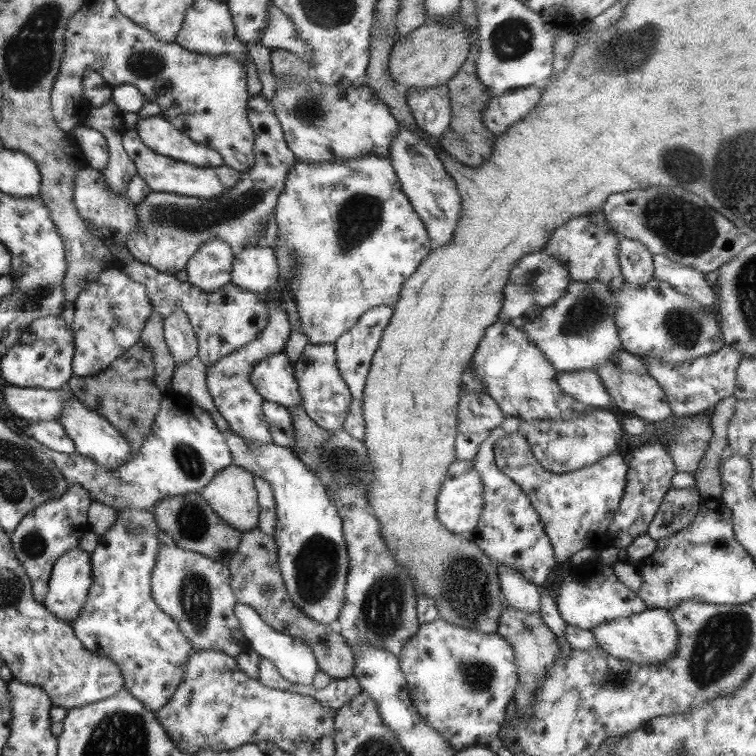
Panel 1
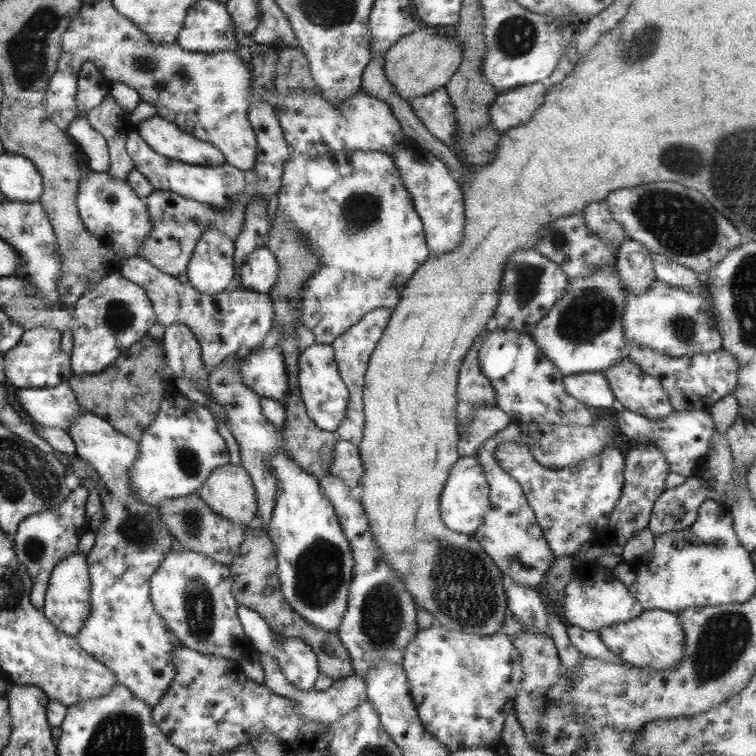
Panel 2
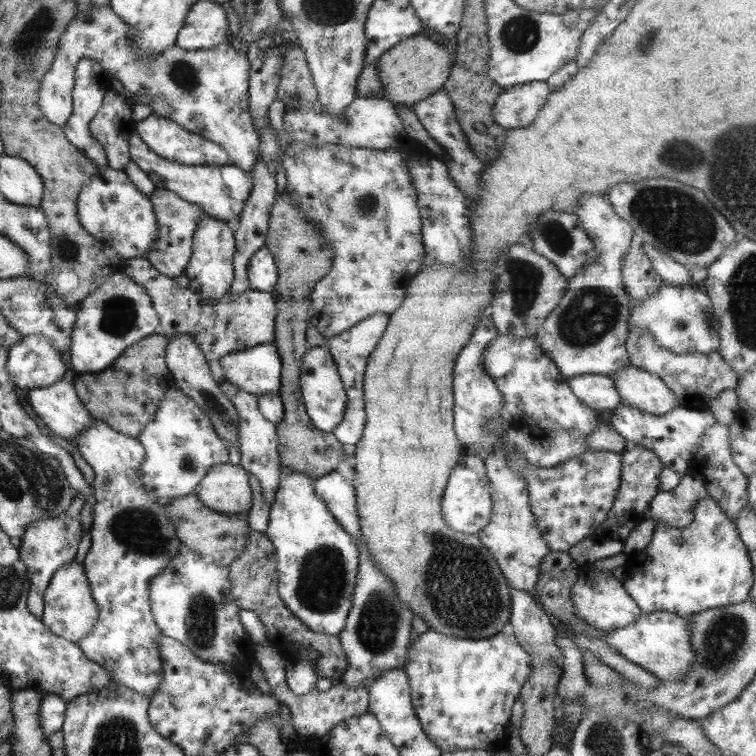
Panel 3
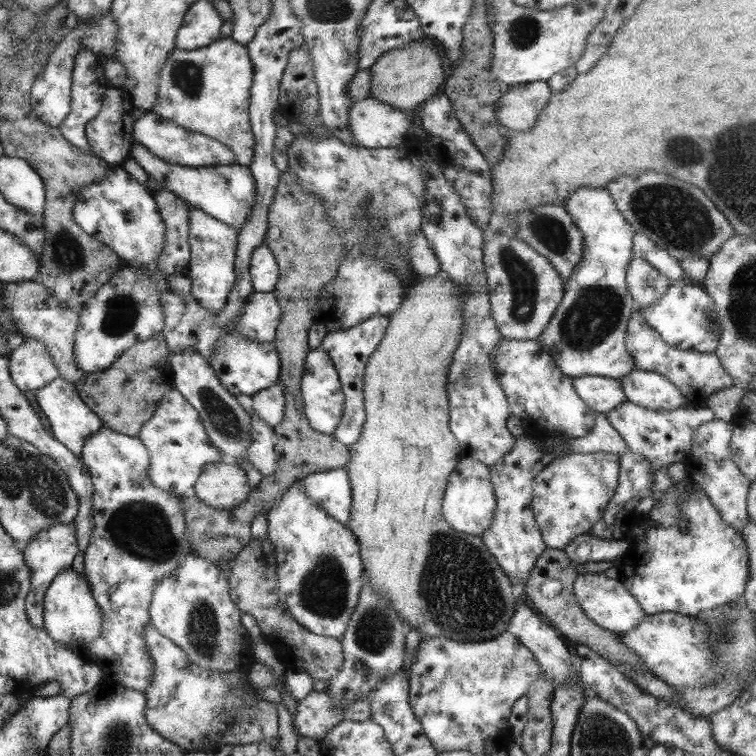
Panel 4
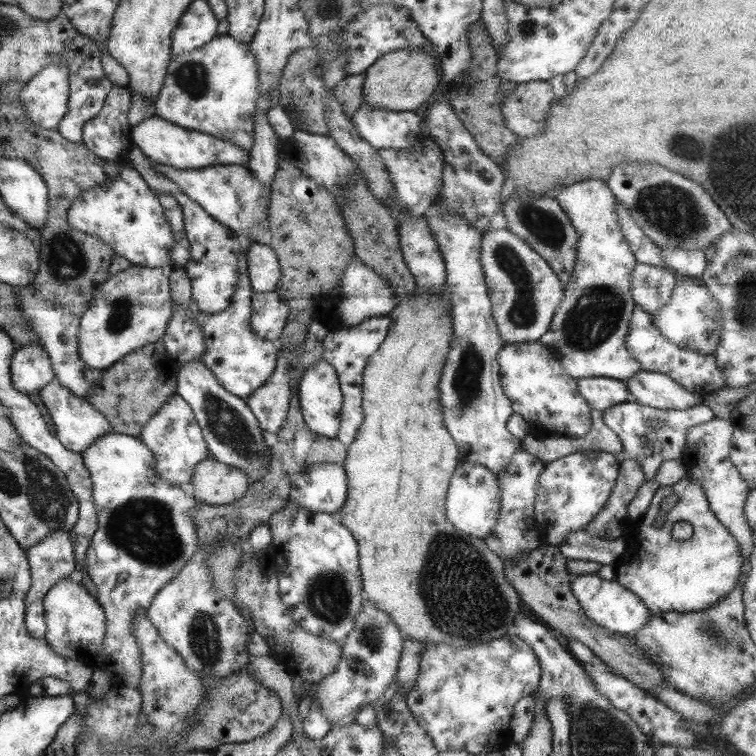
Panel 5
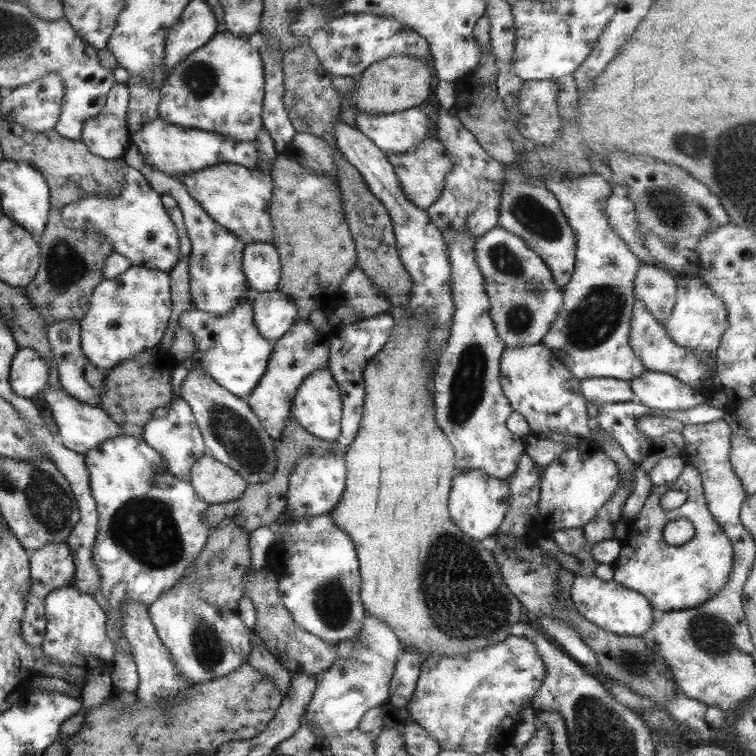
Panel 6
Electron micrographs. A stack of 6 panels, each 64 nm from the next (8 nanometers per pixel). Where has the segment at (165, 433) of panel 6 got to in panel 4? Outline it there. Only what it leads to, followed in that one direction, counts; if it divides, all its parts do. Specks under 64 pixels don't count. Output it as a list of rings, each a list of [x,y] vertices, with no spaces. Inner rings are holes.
[[[175,388],[165,391],[153,416],[141,426],[136,437],[149,452],[149,482],[159,490],[167,490],[177,496],[181,496],[187,488],[193,486],[198,474],[201,474],[201,466],[221,461],[221,453],[209,443],[209,437],[197,411]]]

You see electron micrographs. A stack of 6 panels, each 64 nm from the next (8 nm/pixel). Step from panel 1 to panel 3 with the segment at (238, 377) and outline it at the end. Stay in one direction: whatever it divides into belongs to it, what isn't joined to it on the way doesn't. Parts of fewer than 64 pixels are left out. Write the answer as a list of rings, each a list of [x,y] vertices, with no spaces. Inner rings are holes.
[[[219,378],[216,382],[221,394],[237,410],[237,440],[239,440],[238,450],[240,452],[240,463],[238,465],[245,473],[248,473],[249,477],[255,476],[257,478],[263,502],[270,505],[273,502],[273,497],[275,497],[280,475],[275,425],[261,415],[261,412],[257,409],[257,399],[255,399],[254,394],[237,389],[235,385],[223,378]]]

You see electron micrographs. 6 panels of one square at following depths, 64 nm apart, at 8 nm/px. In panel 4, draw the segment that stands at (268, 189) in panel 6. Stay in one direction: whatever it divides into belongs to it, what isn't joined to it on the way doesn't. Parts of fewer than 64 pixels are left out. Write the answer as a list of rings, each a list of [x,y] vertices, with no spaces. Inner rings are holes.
[[[133,141],[129,155],[136,163],[161,184],[163,189],[176,194],[181,200],[189,205],[200,209],[215,221],[241,229],[244,221],[252,210],[255,201],[255,184],[251,172],[246,166],[239,164],[189,167],[179,166],[161,161],[160,158],[152,156],[141,144]]]

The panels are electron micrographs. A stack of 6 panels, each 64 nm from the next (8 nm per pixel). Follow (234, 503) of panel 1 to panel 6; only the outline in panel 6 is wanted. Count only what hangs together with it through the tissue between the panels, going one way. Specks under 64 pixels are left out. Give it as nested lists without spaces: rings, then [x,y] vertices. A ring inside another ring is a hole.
[[[207,452],[191,465],[188,481],[197,498],[209,505],[237,500],[248,485],[235,471]]]

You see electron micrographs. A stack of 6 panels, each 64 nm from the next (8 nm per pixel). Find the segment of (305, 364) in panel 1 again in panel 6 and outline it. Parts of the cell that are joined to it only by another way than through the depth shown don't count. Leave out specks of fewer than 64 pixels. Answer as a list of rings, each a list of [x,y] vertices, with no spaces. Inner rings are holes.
[[[319,369],[307,375],[298,385],[295,396],[291,400],[289,414],[307,433],[322,441],[333,442],[340,433],[342,402],[337,383],[329,369]]]

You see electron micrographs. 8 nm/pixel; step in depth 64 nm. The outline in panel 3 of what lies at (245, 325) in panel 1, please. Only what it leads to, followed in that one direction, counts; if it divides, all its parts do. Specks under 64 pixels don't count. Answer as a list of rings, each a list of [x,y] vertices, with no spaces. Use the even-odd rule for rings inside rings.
[[[143,257],[121,259],[121,270],[145,288],[151,298],[151,306],[159,316],[160,333],[165,338],[173,333],[187,333],[206,361],[219,360],[234,351],[267,343],[274,338],[277,308],[272,293],[247,290],[233,294],[227,291],[221,299],[204,303],[197,293],[189,287],[179,287],[173,279],[157,272]]]

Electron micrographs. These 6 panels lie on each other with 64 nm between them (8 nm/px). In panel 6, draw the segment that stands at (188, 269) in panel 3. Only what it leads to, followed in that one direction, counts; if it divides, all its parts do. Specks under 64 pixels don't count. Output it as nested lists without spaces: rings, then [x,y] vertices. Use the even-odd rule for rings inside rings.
[[[131,144],[128,147],[122,160],[127,167],[137,169],[157,194],[169,194],[177,203],[191,244],[188,254],[188,289],[194,308],[210,315],[223,315],[233,309],[235,305],[239,305],[241,297],[245,297],[249,301],[249,296],[247,296],[248,287],[242,272],[244,243],[235,235],[229,233],[227,229],[213,222],[200,208],[200,204],[189,196],[187,189],[181,182],[145,163],[134,145]]]

